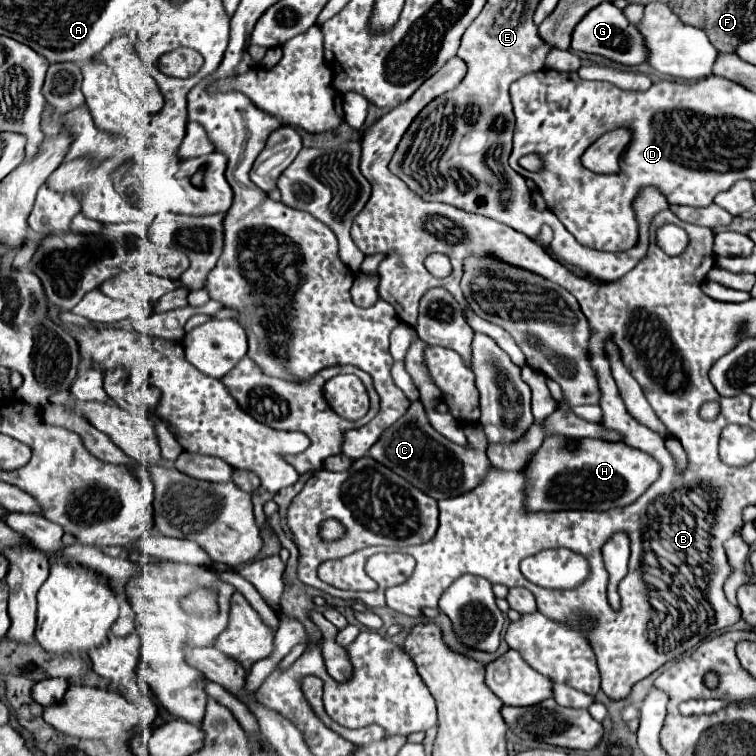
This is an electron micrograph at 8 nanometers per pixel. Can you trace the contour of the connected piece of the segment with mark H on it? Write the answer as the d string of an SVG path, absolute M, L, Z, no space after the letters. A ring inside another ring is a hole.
M547 435L543 445L531 459L527 473L527 491L525 491L525 509L527 511L561 511L561 509L589 509L589 511L607 511L613 507L623 507L633 503L645 493L645 489L659 479L661 465L645 451L629 447L625 443L609 443L601 439L577 439L575 447L569 447L567 441L573 441L565 435Z

